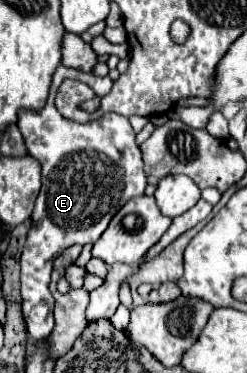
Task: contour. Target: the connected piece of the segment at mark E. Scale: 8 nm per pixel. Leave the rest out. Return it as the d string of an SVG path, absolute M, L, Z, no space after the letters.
M57 66L49 102L45 110L21 112L17 122L29 154L43 168L43 188L33 210L33 226L21 254L21 298L23 316L33 340L47 338L53 332L53 296L49 292L49 276L57 254L73 244L95 244L107 230L111 218L125 206L129 198L145 194L147 176L141 160L135 132L129 120L109 112L85 124L63 118L55 108L55 96L65 78L93 76L73 68Z

